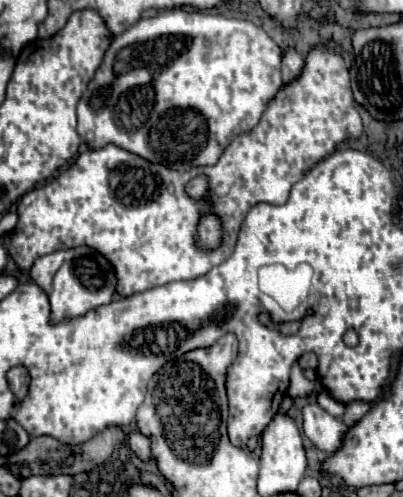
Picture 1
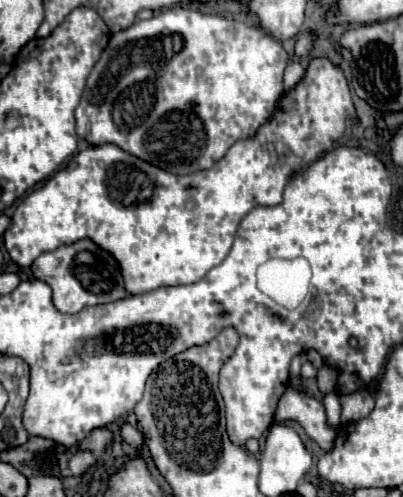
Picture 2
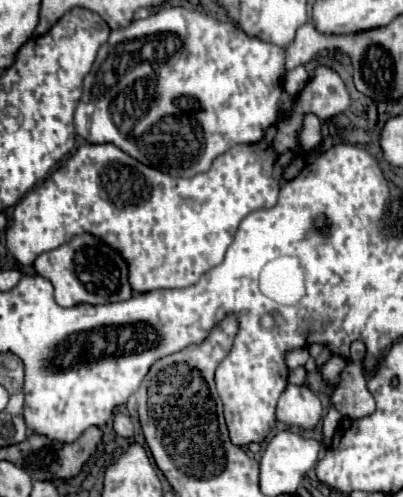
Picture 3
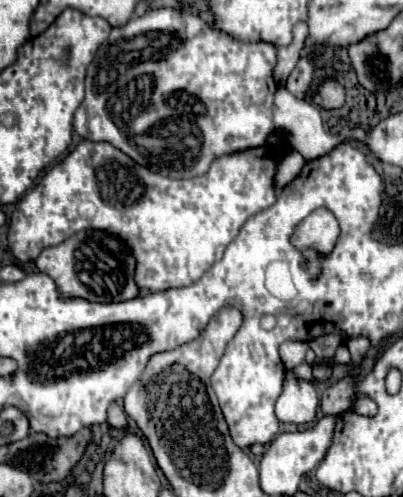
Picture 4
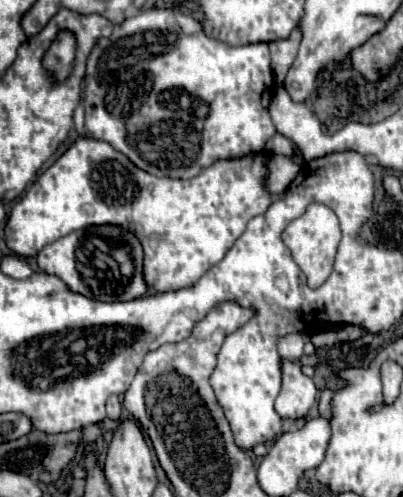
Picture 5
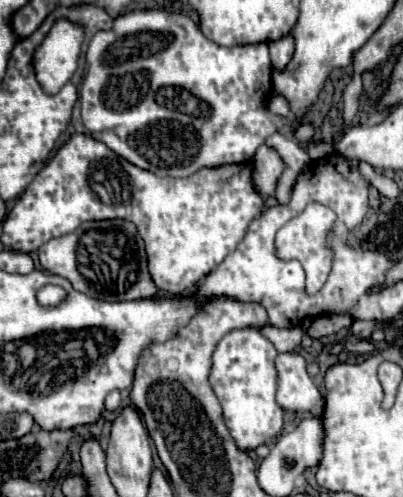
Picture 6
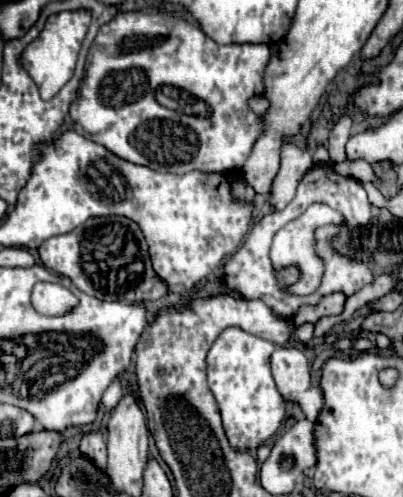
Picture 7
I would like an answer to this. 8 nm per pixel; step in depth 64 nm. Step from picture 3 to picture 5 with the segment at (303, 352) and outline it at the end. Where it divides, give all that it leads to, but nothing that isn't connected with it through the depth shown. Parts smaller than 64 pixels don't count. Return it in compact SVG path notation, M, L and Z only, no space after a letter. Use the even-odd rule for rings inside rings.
M296 332L296 334L288 334L288 336L282 336L278 340L278 346L280 346L280 356L282 358L288 358L288 360L300 360L302 356L302 348L304 344L310 340L310 336L306 332Z

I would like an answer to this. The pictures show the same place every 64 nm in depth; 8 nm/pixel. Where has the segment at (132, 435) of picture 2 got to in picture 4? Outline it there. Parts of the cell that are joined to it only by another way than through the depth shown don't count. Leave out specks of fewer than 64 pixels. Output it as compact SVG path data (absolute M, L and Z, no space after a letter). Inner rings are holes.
M112 402L108 406L108 424L112 424L118 430L126 430L128 422L126 422L126 412L118 402Z

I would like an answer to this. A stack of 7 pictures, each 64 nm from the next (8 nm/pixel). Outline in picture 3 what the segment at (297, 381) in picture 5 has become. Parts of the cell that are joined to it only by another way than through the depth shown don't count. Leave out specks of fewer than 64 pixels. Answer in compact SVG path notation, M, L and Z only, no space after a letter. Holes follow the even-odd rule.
M286 386L276 406L276 418L284 424L314 428L322 418L322 404L308 386Z

